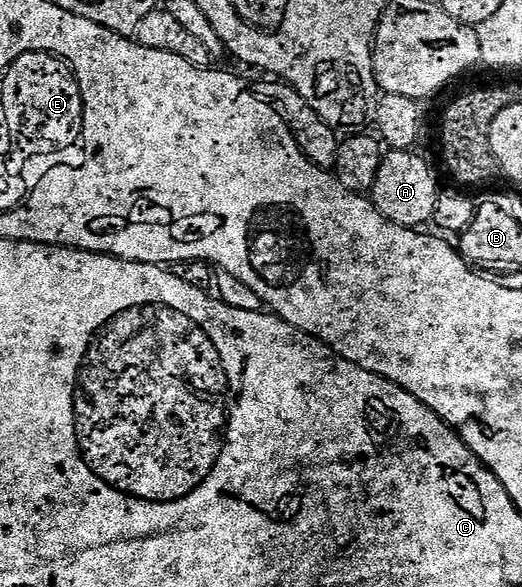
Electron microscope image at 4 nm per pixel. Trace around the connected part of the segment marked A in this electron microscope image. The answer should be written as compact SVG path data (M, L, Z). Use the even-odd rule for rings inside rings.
M388 150L381 161L381 169L377 173L377 181L369 193L375 207L389 221L402 227L423 229L435 217L441 184L435 180L435 171L414 150Z

